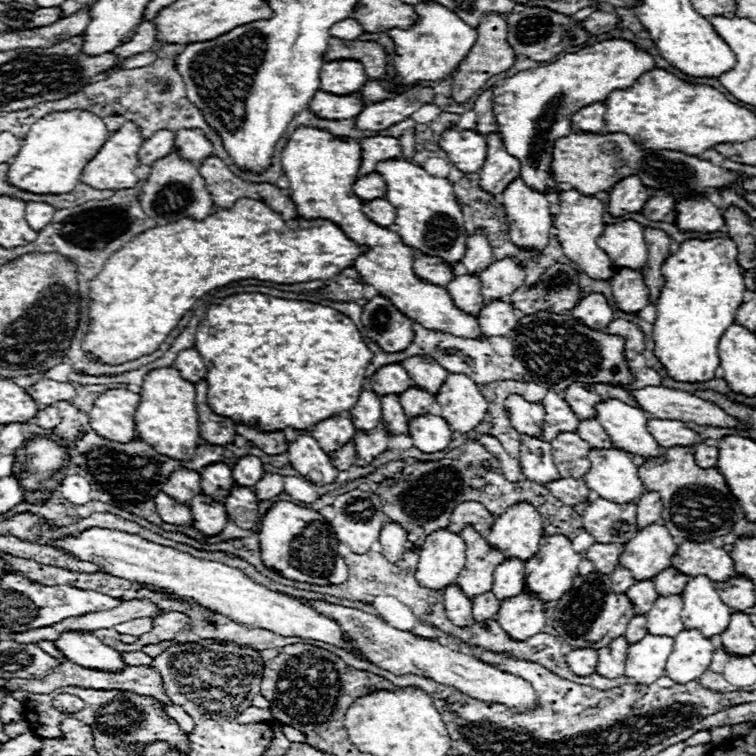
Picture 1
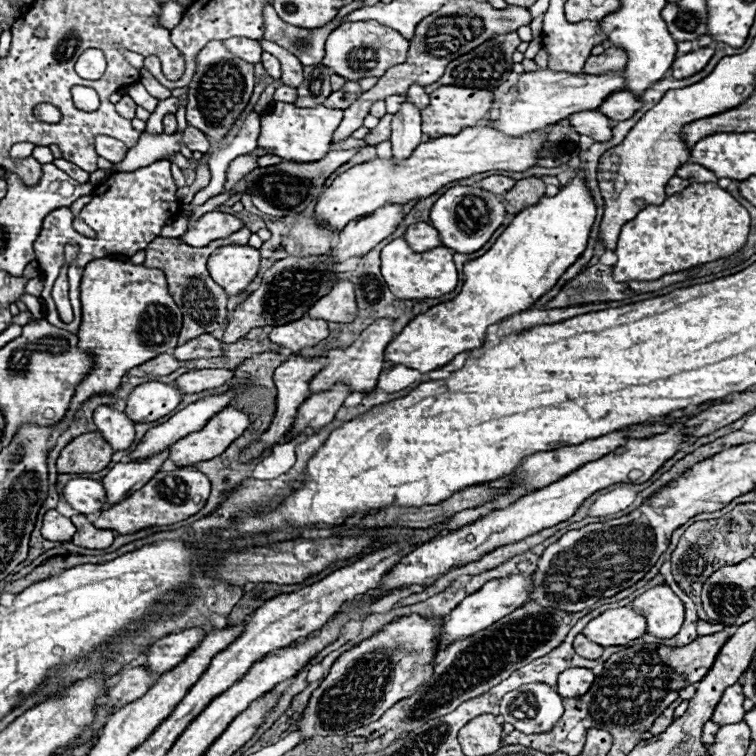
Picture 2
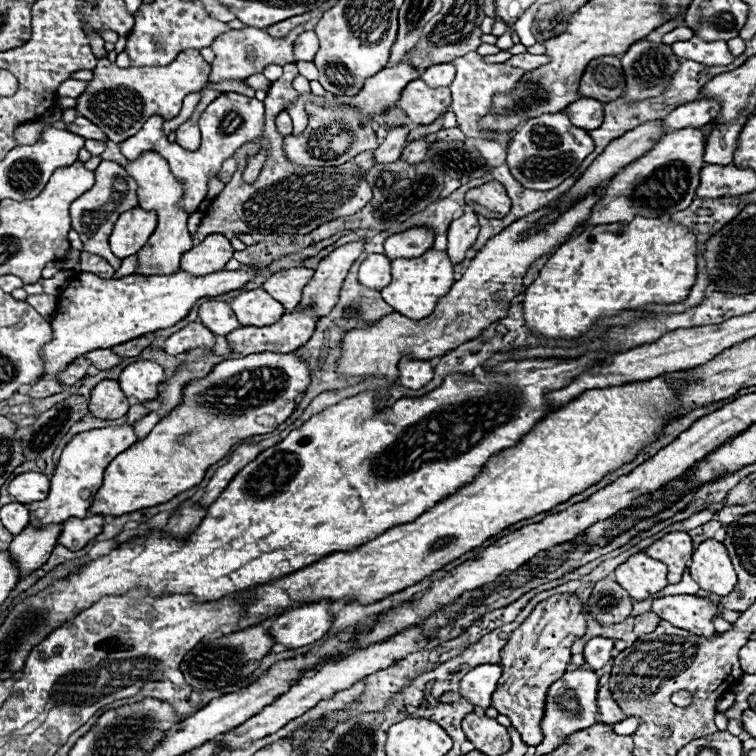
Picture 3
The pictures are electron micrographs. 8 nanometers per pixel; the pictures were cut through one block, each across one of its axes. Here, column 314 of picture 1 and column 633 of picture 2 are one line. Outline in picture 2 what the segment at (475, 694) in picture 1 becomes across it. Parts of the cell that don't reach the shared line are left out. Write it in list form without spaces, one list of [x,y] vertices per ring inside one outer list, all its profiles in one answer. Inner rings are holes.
[[[666,584],[646,590],[632,608],[646,618],[648,634],[656,638],[674,638],[684,622],[684,604]]]

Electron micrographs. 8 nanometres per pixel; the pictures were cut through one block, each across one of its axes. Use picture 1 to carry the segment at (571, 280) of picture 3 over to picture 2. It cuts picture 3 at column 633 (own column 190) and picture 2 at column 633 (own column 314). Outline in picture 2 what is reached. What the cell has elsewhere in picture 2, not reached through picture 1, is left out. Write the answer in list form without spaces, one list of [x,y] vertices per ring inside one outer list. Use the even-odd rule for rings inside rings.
[[[714,182],[690,184],[682,192],[666,198],[664,204],[644,208],[634,220],[630,220],[622,226],[618,246],[616,246],[618,262],[614,266],[612,276],[622,282],[658,280],[664,274],[674,274],[674,272],[688,270],[692,266],[714,262],[718,258],[730,256],[732,252],[738,252],[738,248],[742,248],[742,244],[746,244],[748,232],[750,232],[750,214],[734,196],[730,196],[726,190],[722,190]]]

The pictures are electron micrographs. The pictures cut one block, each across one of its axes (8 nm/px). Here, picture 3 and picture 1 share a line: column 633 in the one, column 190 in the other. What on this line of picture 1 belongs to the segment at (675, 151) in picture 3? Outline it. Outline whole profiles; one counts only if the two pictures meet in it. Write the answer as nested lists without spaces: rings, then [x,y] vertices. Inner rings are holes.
[[[172,152],[170,156],[156,160],[150,166],[150,176],[146,180],[146,184],[142,186],[142,196],[140,196],[140,206],[142,210],[156,220],[156,224],[160,226],[162,222],[174,222],[178,218],[194,218],[194,220],[202,220],[208,214],[214,212],[214,204],[212,198],[206,190],[204,178],[198,172],[198,166],[192,162],[182,160],[176,152]]]

